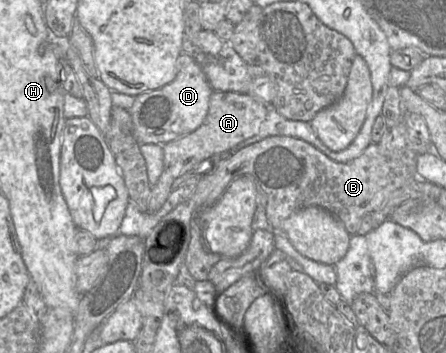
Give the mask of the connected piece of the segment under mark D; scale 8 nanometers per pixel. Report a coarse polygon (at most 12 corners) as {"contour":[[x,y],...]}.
{"contour":[[181,53],[175,79],[128,110],[140,144],[195,131],[213,91]]}

